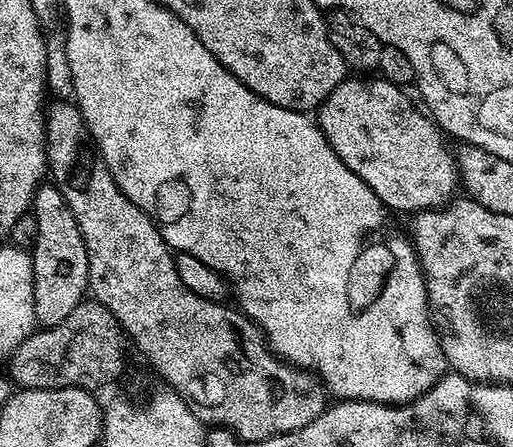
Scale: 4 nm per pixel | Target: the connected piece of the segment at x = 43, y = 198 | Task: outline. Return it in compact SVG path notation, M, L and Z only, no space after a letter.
M56 185L39 186L34 192L32 214L38 219L39 232L32 246L34 261L34 317L43 328L55 327L84 302L88 295L88 255L76 217Z

